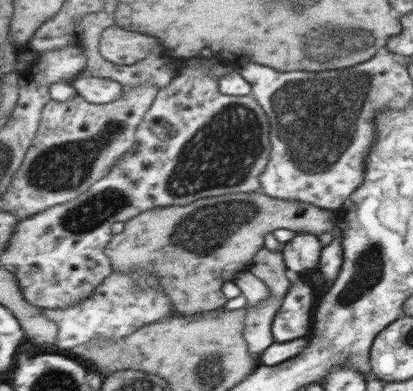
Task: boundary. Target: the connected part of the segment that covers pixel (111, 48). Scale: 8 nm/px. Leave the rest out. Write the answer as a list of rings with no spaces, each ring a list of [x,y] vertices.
[[[113,25],[103,30],[99,53],[111,63],[131,65],[148,57],[156,49],[156,38],[144,33],[127,31]]]

